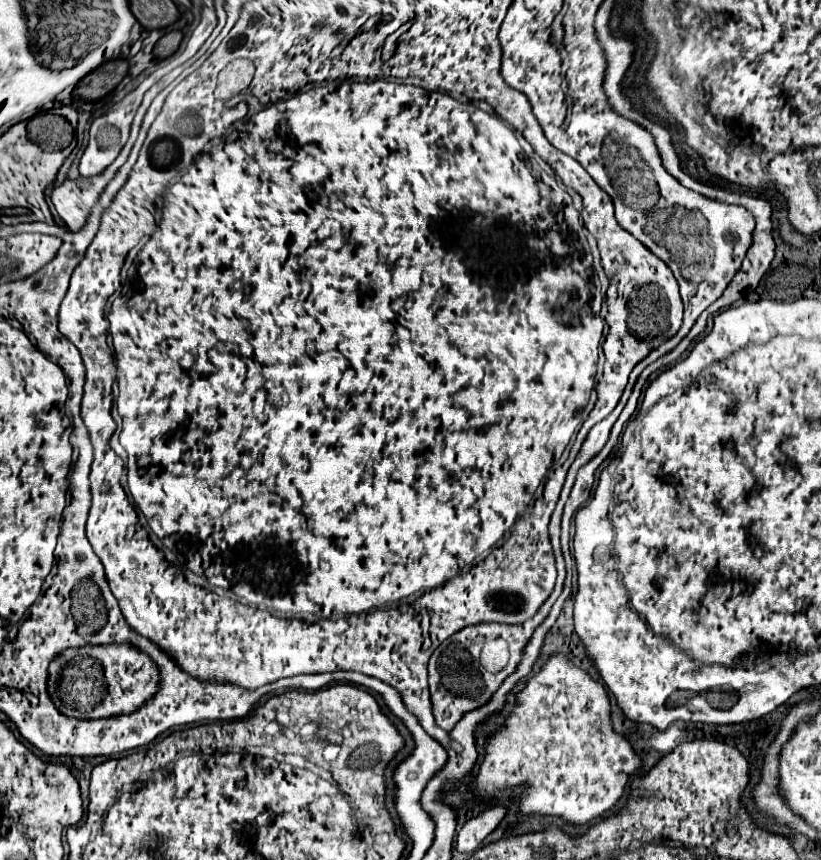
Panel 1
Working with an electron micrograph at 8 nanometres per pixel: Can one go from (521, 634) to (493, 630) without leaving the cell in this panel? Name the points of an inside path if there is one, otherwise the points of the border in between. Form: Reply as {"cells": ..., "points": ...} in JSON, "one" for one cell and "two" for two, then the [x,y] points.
{"cells":"one","points":[[507,628]]}

